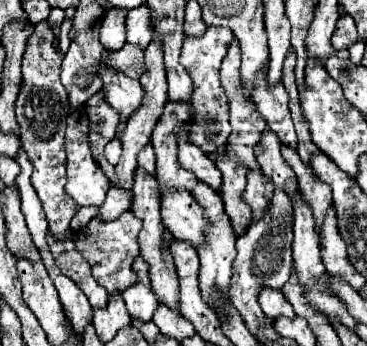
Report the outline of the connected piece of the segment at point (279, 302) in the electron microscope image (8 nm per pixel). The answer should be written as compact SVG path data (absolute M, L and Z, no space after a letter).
M262 290L262 294L258 296L258 304L260 304L262 312L266 314L266 318L270 318L270 320L276 320L280 316L286 316L286 318L296 316L292 306L286 302L286 298L280 290Z

